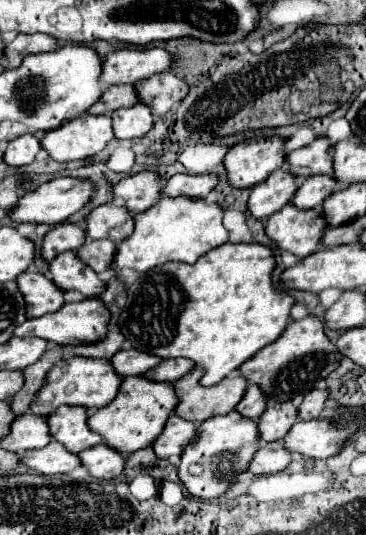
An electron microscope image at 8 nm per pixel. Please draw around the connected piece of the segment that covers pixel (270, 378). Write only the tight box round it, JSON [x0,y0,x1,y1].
[240,316,340,404]

